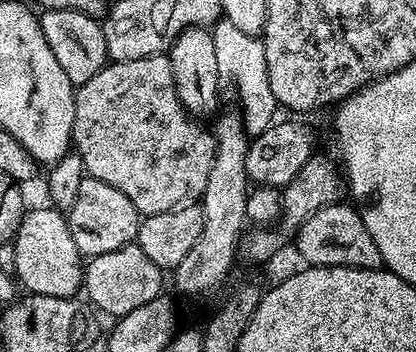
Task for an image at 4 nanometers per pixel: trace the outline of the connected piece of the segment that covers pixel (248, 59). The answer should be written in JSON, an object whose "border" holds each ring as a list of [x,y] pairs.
{"border":[[[220,17],[210,27],[213,36],[213,48],[217,51],[217,68],[219,77],[235,89],[238,109],[243,115],[243,127],[248,135],[254,136],[265,132],[276,121],[277,103],[269,88],[269,68],[265,64],[265,48],[262,37],[254,38],[249,32],[240,32],[229,20]]]}

